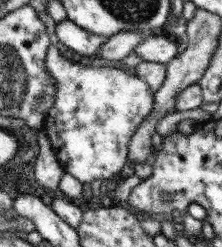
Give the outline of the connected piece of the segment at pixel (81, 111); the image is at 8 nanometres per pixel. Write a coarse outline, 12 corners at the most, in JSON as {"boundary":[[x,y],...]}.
{"boundary":[[50,43],[43,129],[81,183],[127,171],[152,109],[128,71],[83,67]]}

